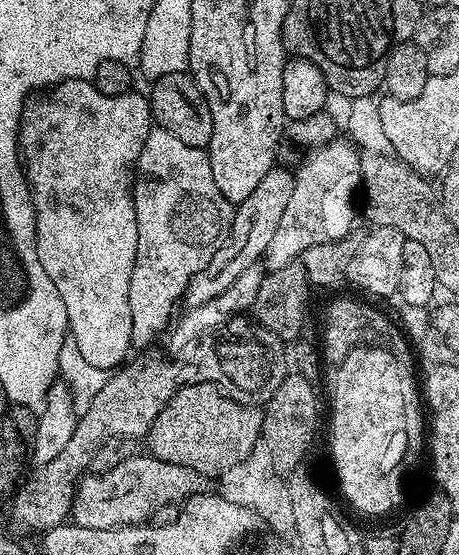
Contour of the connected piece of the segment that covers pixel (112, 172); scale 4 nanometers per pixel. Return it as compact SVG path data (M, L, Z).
M63 79L61 83L29 98L24 104L24 112L20 118L18 146L20 161L24 164L24 176L28 178L28 187L32 191L32 204L36 210L38 261L42 261L42 269L46 269L50 281L54 281L54 289L58 289L58 297L62 297L62 305L66 305L68 333L77 341L78 350L82 353L84 360L94 365L94 369L104 369L108 372L117 370L129 358L127 357L128 351L133 350L132 322L130 321L130 273L134 273L134 257L138 253L138 221L132 200L134 168L136 159L142 153L142 145L146 145L146 137L154 126L149 96L139 95L138 91L133 89L121 95L107 95L96 88L95 82L86 79Z

